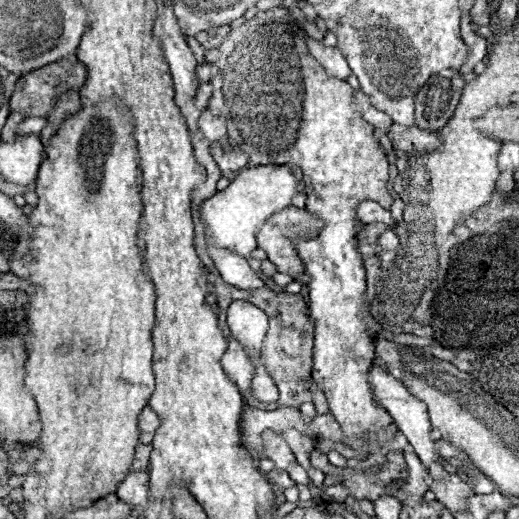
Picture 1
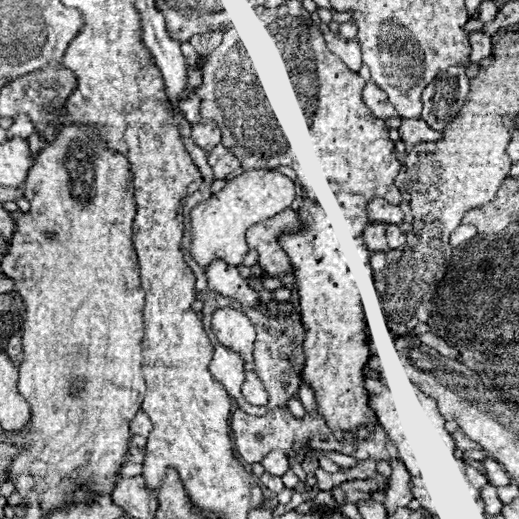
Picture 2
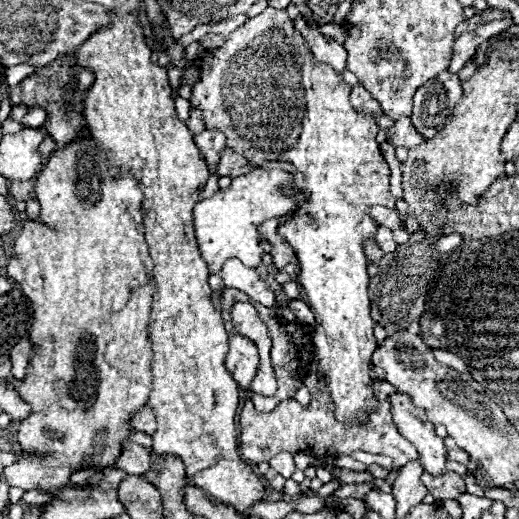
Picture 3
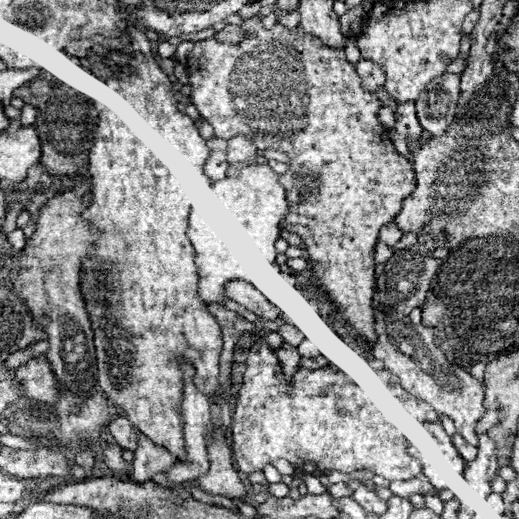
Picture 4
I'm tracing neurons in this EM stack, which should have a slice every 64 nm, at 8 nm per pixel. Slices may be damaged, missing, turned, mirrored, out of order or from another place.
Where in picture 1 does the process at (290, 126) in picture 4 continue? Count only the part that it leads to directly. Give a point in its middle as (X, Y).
(283, 109)

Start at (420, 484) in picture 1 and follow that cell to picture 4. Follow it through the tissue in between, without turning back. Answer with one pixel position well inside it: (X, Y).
(396, 518)

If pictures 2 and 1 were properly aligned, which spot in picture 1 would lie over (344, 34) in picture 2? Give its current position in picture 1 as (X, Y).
(329, 41)

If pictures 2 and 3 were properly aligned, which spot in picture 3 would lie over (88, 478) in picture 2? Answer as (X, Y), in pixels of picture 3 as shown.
(94, 475)

